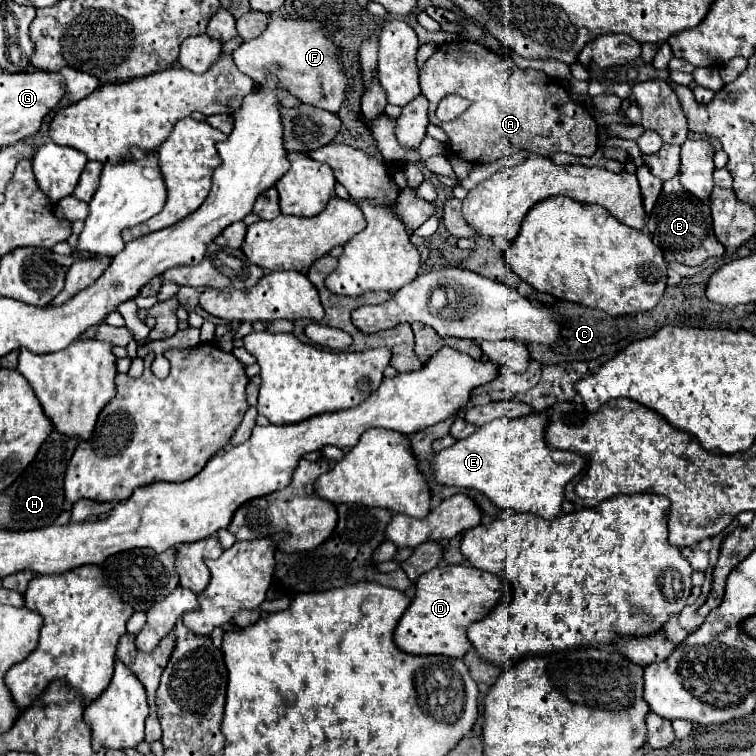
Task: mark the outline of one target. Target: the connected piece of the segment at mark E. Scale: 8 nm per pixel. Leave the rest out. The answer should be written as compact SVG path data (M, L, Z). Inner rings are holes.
M532 412L520 418L500 418L478 428L476 434L438 452L432 474L440 486L472 488L492 504L514 512L530 512L546 520L560 516L564 486L582 470L584 460L572 452L552 450L544 442L546 414Z

